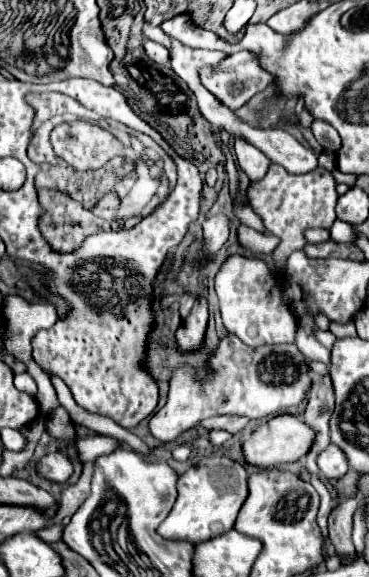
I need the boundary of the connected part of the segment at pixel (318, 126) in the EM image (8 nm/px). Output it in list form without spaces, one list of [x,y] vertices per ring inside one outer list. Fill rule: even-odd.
[[[314,120],[312,132],[314,132],[314,138],[318,140],[318,144],[324,148],[324,152],[336,152],[340,148],[340,136],[328,122]]]

